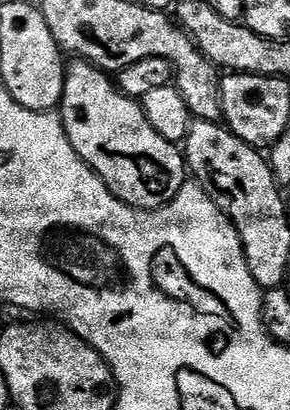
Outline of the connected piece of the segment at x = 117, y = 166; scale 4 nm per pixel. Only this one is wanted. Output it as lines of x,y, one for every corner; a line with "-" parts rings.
83,60
73,61
67,67
64,95
58,107
64,131
74,152
104,181
115,198
139,210
157,210
170,204
184,186
186,159
177,143
162,140
154,132
143,105
123,94
117,83
108,78
111,77
105,71

